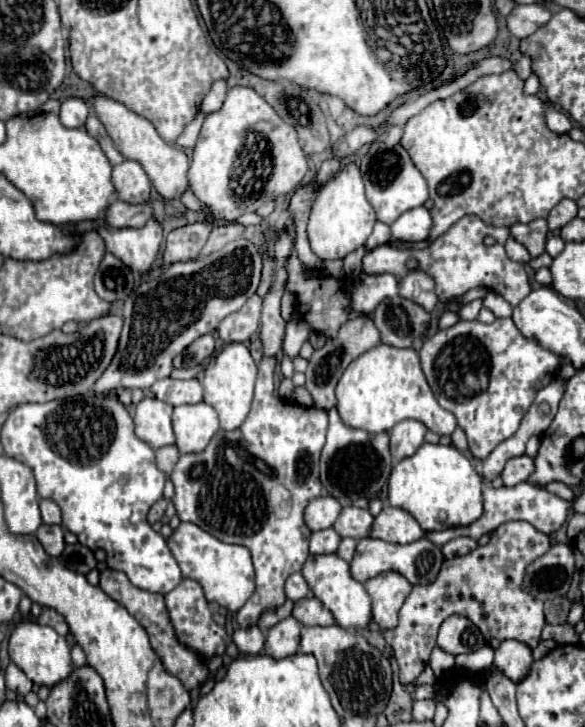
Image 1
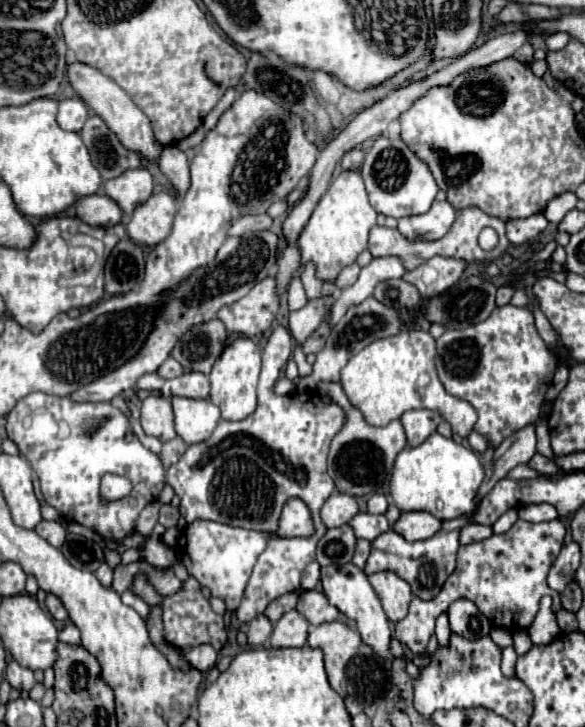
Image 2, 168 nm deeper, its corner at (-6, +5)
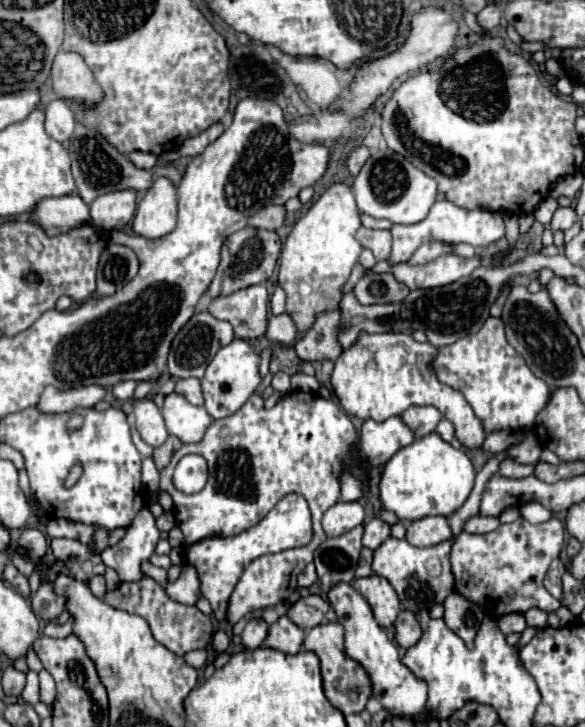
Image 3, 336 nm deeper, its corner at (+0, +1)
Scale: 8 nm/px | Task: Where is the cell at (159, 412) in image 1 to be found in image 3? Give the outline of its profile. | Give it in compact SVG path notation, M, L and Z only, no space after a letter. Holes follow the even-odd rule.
M137 400L135 402L135 428L139 430L141 438L157 448L161 446L165 440L167 440L167 428L165 428L165 422L163 422L163 416L161 416L161 410L155 406L153 400Z

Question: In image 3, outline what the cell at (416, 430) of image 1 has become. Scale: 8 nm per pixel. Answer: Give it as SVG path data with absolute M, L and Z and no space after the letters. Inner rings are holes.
M411 406L401 414L401 420L409 426L415 438L423 438L435 430L443 414L433 406Z

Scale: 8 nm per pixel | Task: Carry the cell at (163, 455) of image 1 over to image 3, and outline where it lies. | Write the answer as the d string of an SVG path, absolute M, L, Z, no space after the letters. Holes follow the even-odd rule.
M169 436L169 438L167 438L167 442L165 442L163 446L159 446L159 448L155 448L155 450L153 450L155 466L157 466L159 470L163 470L163 468L171 462L171 456L173 456L181 446L183 446L183 444L181 444L181 440L179 440L177 436Z

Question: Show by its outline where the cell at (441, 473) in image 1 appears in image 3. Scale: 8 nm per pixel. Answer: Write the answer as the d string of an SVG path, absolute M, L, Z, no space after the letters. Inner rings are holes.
M429 434L401 448L381 474L379 490L385 510L395 512L401 520L419 520L423 516L451 516L463 506L473 490L475 470L463 450L455 450L449 442L439 440L439 434Z

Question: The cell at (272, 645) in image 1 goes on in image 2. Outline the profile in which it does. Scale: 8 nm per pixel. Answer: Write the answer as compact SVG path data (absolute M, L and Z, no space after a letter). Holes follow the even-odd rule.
M291 610L281 616L271 634L273 648L299 648L307 642L309 622L297 610Z

